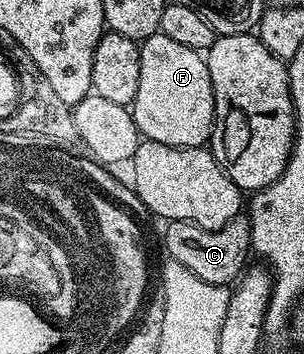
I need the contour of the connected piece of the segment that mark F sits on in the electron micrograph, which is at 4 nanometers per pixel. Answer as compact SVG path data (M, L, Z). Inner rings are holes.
M158 33L142 40L139 56L141 81L137 81L133 114L140 136L161 145L204 146L215 126L215 98L206 58Z

